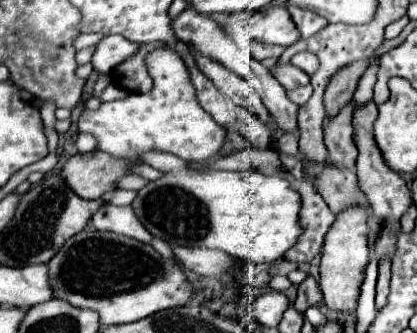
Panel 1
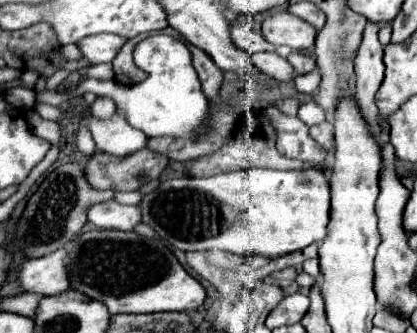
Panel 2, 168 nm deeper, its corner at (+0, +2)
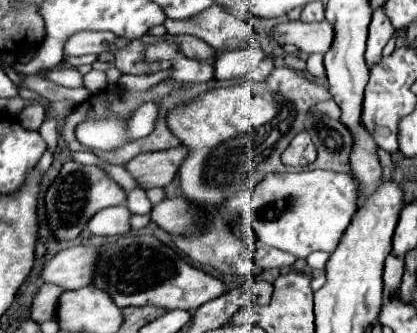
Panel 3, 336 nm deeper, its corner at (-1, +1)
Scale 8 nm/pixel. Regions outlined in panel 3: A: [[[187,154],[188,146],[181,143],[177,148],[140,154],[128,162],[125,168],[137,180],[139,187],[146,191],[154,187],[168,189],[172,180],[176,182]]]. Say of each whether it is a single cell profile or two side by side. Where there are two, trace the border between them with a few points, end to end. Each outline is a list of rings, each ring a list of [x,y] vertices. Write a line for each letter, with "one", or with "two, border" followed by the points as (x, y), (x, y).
A: one

